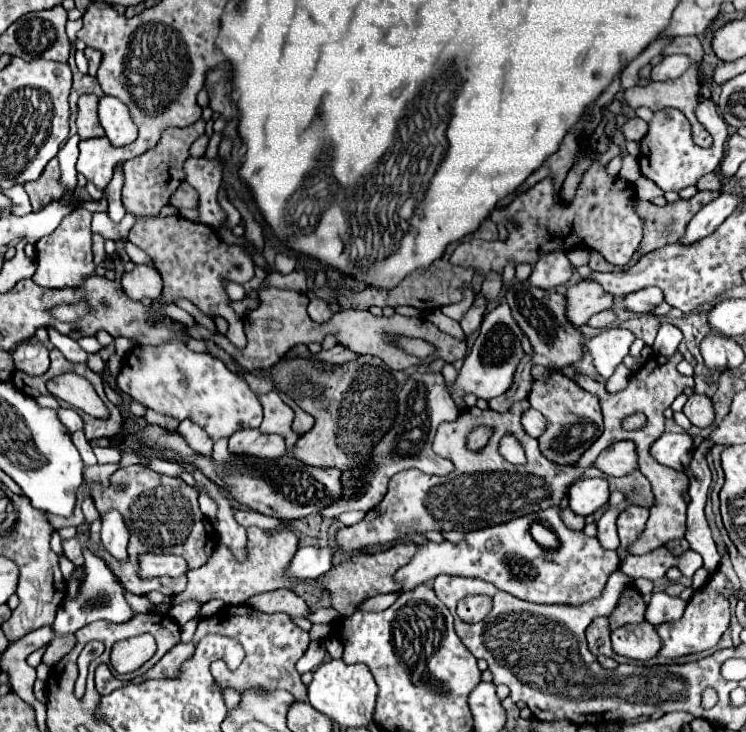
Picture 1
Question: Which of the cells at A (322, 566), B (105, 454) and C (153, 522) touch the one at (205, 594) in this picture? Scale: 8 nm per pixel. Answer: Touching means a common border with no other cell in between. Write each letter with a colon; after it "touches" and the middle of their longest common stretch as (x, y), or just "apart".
A: touches (288, 565)
B: apart
C: touches (206, 561)

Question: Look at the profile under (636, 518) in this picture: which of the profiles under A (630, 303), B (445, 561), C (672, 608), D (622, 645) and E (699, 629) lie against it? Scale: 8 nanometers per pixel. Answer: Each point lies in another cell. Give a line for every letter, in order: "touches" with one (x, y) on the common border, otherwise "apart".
A: apart
B: touches (616, 556)
C: apart
D: apart
E: apart

